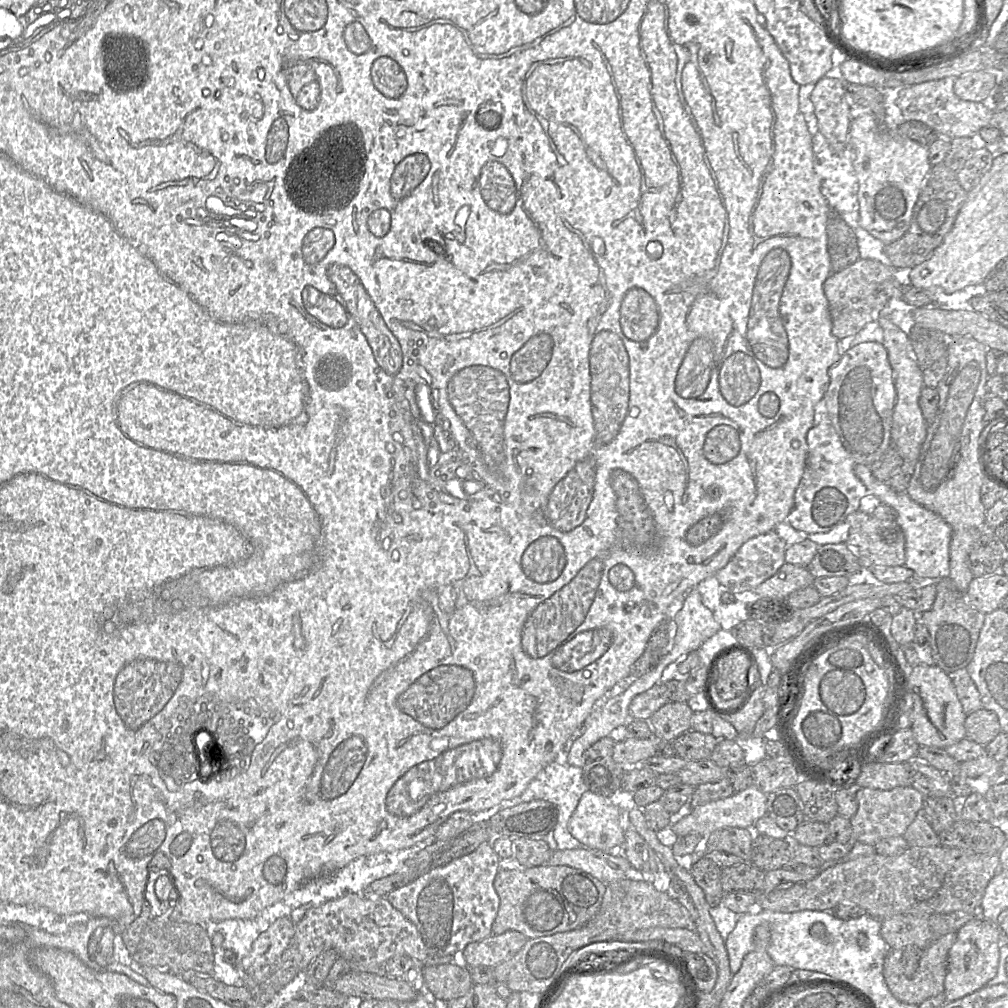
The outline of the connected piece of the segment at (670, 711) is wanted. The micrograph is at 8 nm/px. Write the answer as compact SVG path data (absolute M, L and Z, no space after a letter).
M668 701L648 719L652 735L661 741L672 742L691 729L693 713L687 702Z

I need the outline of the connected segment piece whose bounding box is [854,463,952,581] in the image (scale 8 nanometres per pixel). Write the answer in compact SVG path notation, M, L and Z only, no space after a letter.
M856 463L854 472L868 489L883 504L889 505L897 512L896 522L905 536L905 563L911 569L917 581L938 581L949 577L949 547L952 538L951 526L939 515L913 501L908 494L893 490L887 482L876 479L870 466Z

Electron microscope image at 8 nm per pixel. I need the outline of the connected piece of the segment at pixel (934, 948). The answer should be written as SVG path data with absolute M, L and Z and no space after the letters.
M957 932L946 934L922 951L918 969L912 977L903 973L898 961L898 951L891 950L884 960L883 976L893 996L900 1002L919 1006L925 1000L944 993L948 954L957 937Z

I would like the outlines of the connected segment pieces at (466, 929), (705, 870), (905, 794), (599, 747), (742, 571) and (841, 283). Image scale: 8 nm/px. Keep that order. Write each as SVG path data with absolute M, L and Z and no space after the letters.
M489 842L482 843L473 852L457 858L446 865L431 867L413 882L391 891L386 900L417 928L429 958L454 955L463 951L471 942L481 940L491 934L491 927L499 909L499 897L493 887L499 871L500 857Z
M702 857L691 865L690 873L702 889L709 907L718 906L724 895L721 885L721 868L707 857Z
M899 786L891 790L861 788L856 792L858 809L850 818L853 840L864 844L875 845L883 838L903 836L907 827L923 810L925 797L909 786Z
M607 736L584 752L582 776L587 791L609 797L621 790L621 781L628 768L614 761L615 744L616 742Z
M775 530L752 537L738 549L730 561L715 576L720 584L727 587L733 594L754 590L762 582L774 575L786 563L786 549L786 542Z
M859 259L839 272L832 273L824 283L832 321L832 334L838 339L856 335L866 324L878 320L879 313L901 285L894 278L894 267L887 267L877 260Z

